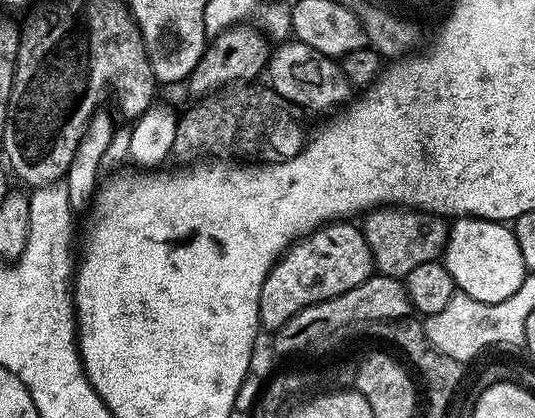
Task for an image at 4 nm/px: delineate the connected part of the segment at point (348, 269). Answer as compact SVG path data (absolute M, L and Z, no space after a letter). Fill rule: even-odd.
M328 221L315 228L310 235L290 244L280 255L265 277L259 294L259 325L264 332L278 331L281 325L285 325L285 321L289 321L289 317L293 317L303 307L332 299L341 293L349 293L349 289L357 289L357 285L361 285L361 281L368 279L375 271L375 262L363 232L353 224L351 221Z

